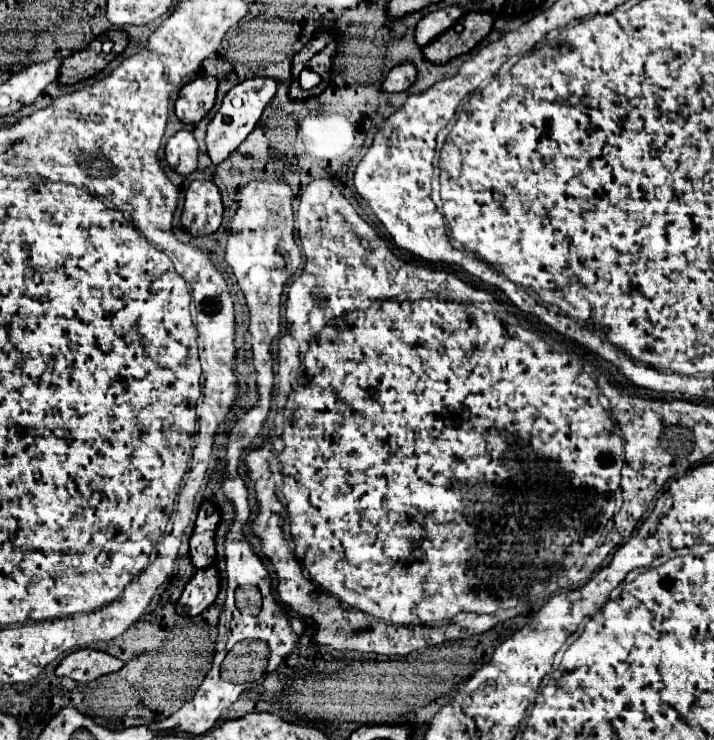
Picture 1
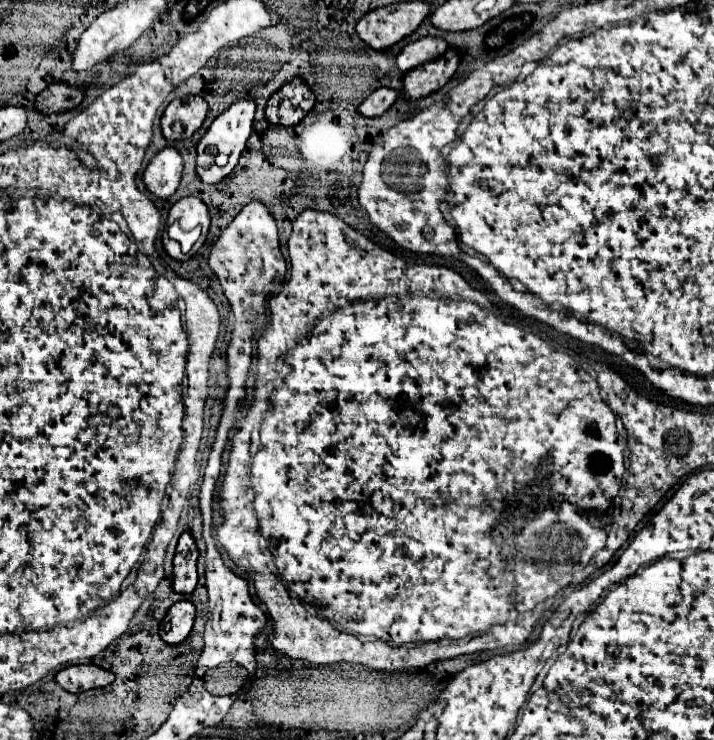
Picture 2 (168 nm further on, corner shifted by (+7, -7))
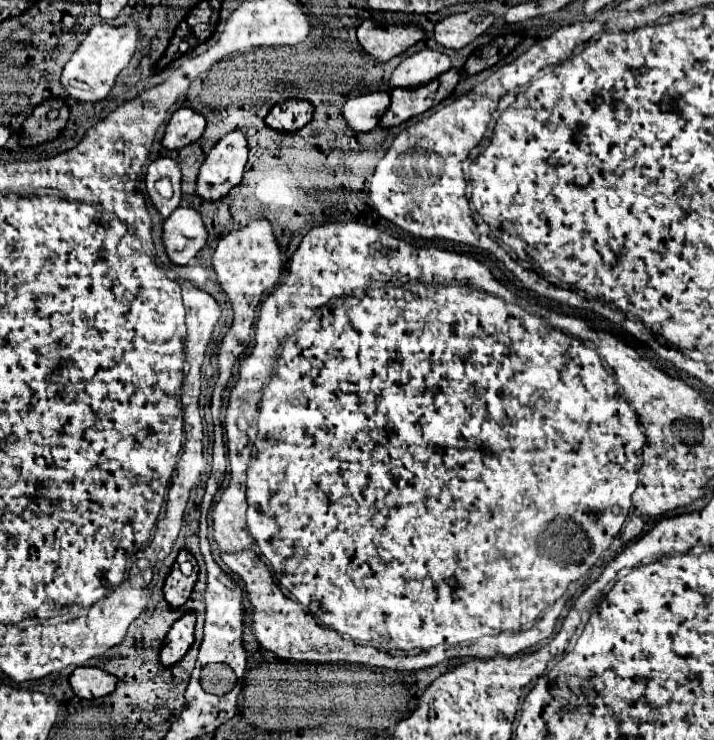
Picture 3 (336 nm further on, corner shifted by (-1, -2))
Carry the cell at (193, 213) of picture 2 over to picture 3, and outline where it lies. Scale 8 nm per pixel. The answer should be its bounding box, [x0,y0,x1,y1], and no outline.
[164,207,208,265]

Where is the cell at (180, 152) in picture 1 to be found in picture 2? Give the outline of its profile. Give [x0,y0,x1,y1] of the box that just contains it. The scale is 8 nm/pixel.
[142,148,182,200]

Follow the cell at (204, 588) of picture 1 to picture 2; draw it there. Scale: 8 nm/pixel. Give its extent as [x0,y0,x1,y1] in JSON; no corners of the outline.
[158,600,194,644]

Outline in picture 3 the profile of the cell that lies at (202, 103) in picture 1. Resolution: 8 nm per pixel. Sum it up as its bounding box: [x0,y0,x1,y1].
[162,107,206,149]

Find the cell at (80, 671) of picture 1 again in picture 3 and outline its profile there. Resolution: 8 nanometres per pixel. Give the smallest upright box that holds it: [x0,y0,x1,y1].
[70,667,118,699]

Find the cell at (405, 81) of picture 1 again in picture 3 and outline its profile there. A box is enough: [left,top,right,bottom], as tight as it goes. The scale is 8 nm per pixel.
[342,91,392,131]

